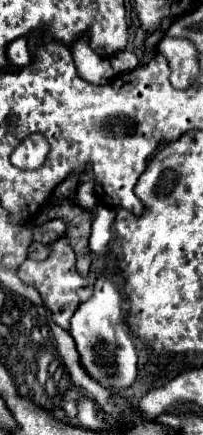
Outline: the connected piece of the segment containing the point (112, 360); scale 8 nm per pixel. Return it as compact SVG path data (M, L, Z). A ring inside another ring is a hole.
M101 276L95 282L93 296L87 302L83 302L73 314L69 328L69 334L77 344L81 364L85 366L91 378L95 378L109 390L129 388L137 376L137 354L129 334L129 326L125 324L125 316L121 312L121 300L123 296L117 290L117 286Z

